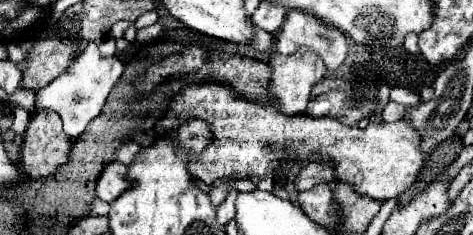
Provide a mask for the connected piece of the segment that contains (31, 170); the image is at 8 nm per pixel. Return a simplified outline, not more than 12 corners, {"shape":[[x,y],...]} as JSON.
{"shape":[[41,110],[22,142],[22,170],[46,178],[68,162],[60,116]]}

